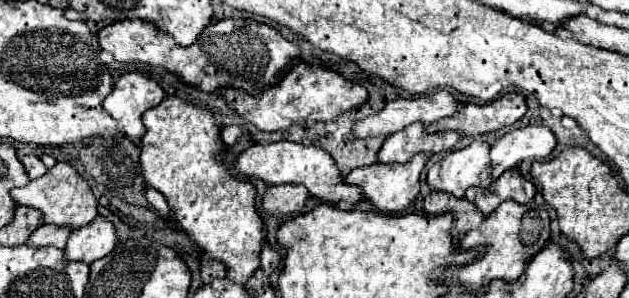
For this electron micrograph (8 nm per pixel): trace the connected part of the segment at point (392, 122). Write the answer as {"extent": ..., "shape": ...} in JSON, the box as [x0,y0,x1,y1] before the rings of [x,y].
{"extent":[354,90,458,138],"shape":[[[436,90],[436,92],[430,92],[430,94],[424,94],[420,98],[412,98],[412,100],[392,100],[388,102],[378,114],[374,116],[368,116],[364,120],[358,120],[354,124],[354,136],[358,138],[372,138],[372,136],[390,136],[398,130],[404,130],[408,124],[412,122],[422,122],[422,124],[432,124],[440,118],[446,118],[446,116],[452,116],[456,110],[458,110],[458,100],[448,92],[448,90]]]}

